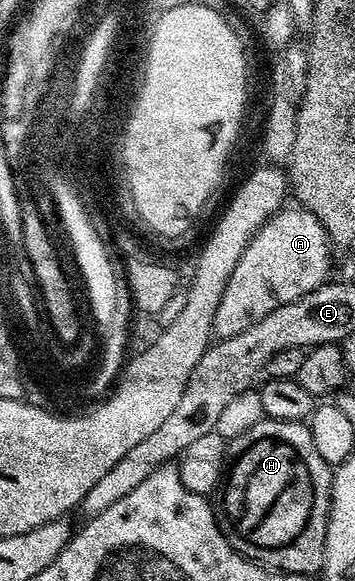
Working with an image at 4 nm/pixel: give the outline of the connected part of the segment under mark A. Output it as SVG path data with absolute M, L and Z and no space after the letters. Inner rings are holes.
M298 206L284 207L282 210L275 213L270 220L266 220L257 230L257 234L251 237L249 246L245 246L245 254L241 254L241 258L237 262L237 266L233 266L233 274L229 274L227 285L225 286L225 294L221 294L221 302L215 311L215 326L213 329L214 335L219 338L226 338L229 336L236 336L241 334L249 326L253 326L261 318L265 318L267 314L273 310L277 310L281 306L285 306L289 302L293 302L297 298L301 298L305 294L309 294L313 290L317 290L322 284L328 283L331 272L331 252L333 253L333 245L330 238L327 236L327 231L321 226L321 222L317 222L317 218L312 212L307 212L304 208Z

